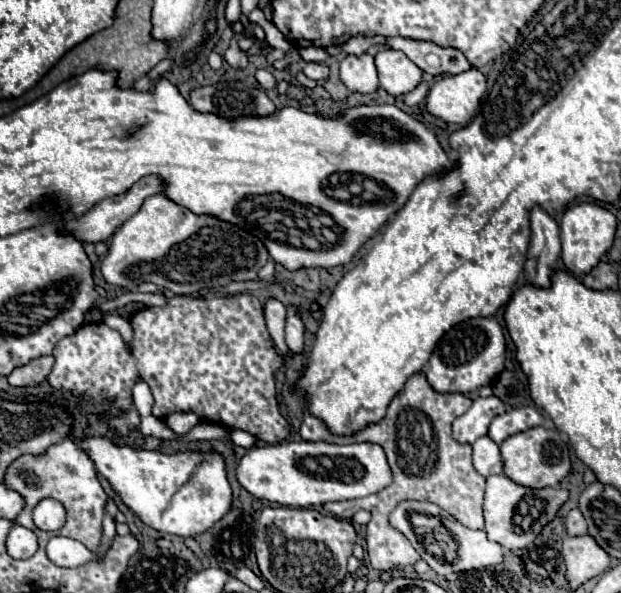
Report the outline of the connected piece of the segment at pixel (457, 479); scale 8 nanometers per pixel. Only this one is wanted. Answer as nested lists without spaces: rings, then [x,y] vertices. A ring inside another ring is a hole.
[[[417,372],[413,374],[405,388],[391,400],[387,414],[381,422],[367,424],[363,430],[351,436],[337,436],[329,432],[321,418],[309,412],[309,406],[303,408],[303,422],[299,434],[303,440],[311,442],[333,442],[333,444],[353,444],[353,442],[375,442],[381,444],[387,460],[393,470],[393,484],[385,490],[345,502],[329,502],[323,508],[337,518],[353,518],[357,510],[369,510],[371,522],[367,524],[367,552],[369,562],[375,570],[391,570],[397,566],[413,566],[419,560],[417,550],[405,540],[405,536],[389,526],[389,514],[401,500],[423,500],[433,502],[459,520],[467,528],[481,530],[483,528],[483,488],[485,478],[477,474],[471,464],[471,446],[459,444],[451,436],[451,422],[467,412],[471,406],[471,398],[463,394],[441,394],[435,392],[427,378]]]

